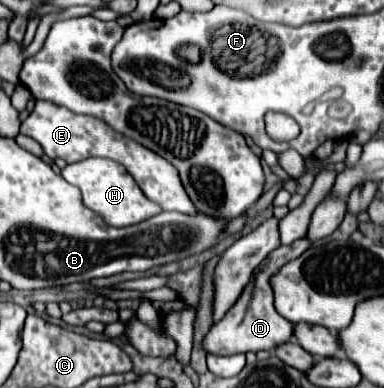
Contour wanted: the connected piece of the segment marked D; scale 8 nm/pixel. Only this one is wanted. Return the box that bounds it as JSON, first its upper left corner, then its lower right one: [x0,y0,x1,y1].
[205,238,311,356]

